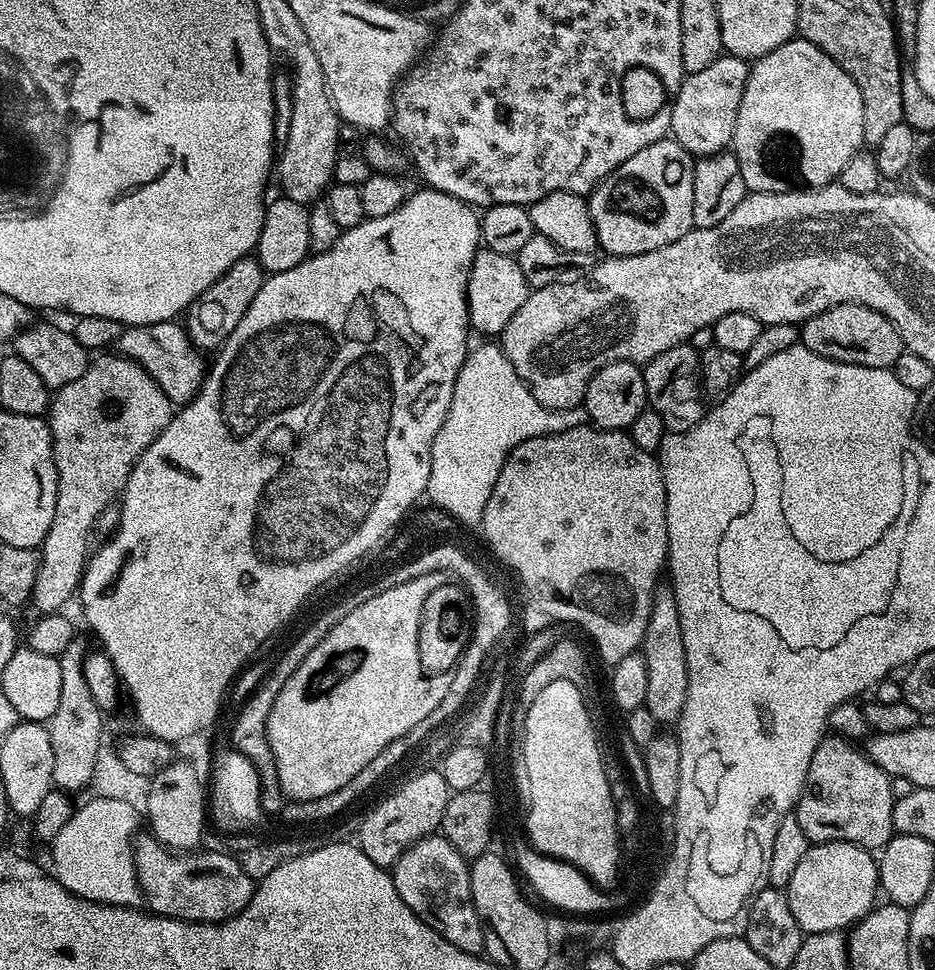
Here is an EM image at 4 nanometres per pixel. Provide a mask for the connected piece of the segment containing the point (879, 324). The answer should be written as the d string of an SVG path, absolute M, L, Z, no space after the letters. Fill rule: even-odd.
M839 304L814 314L800 328L799 343L814 350L814 354L822 354L822 358L871 368L892 368L898 362L898 354L906 351L895 326L878 310L861 304Z

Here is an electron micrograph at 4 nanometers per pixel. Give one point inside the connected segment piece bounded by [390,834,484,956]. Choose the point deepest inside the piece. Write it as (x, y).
(432, 878)

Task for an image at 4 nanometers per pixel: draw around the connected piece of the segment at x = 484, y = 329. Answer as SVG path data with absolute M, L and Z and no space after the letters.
M484 248L477 251L472 269L468 275L468 323L484 335L484 338L496 338L503 332L506 322L518 314L522 302L526 302L529 294L526 278L522 278L522 270L515 256L498 254L494 250Z

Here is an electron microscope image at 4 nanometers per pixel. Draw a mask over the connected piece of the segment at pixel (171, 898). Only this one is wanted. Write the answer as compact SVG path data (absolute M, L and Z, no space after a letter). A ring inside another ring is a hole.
M151 834L141 835L135 841L132 853L136 877L140 883L140 895L149 913L168 916L171 920L189 920L191 924L220 924L234 918L250 902L254 881L248 877L235 855L212 853L205 850L175 852L165 848Z

